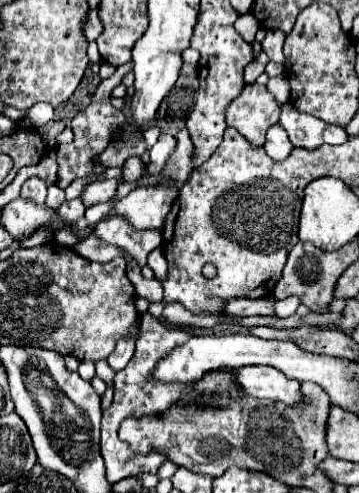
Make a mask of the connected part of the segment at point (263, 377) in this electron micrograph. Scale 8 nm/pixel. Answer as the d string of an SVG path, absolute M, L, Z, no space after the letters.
M248 365L248 367L234 369L232 375L244 395L282 401L282 403L288 403L290 407L304 405L300 383L294 379L288 379L284 373L276 371L274 367Z

